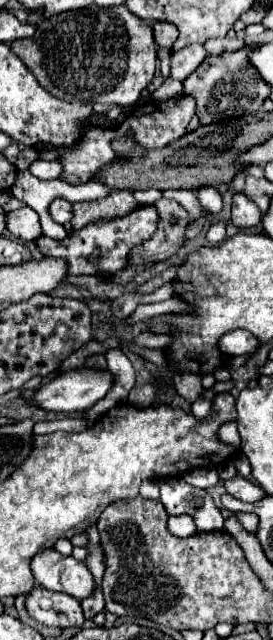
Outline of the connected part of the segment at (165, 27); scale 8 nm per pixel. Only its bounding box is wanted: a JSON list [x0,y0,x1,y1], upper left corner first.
[152,22,178,48]

